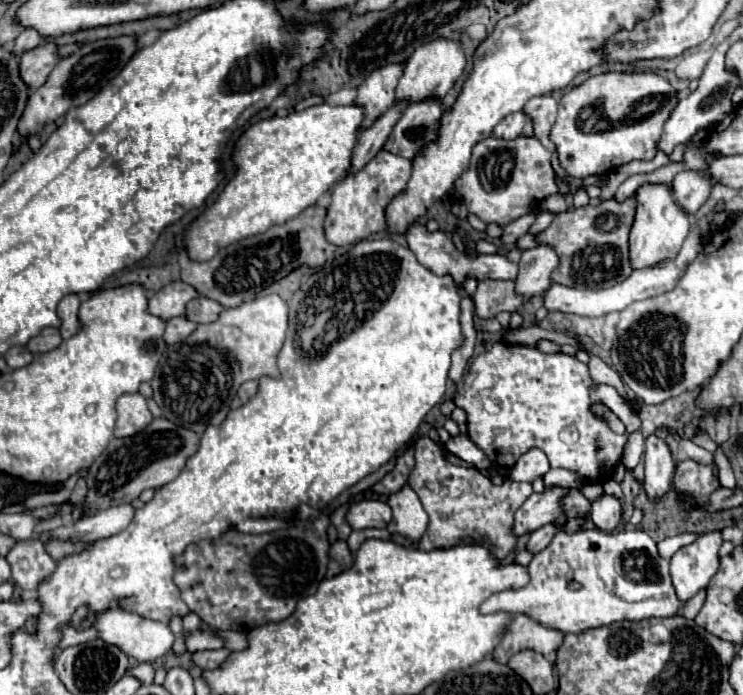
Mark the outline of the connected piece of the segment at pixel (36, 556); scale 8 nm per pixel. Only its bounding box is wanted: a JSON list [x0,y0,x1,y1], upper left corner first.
[5,540,55,590]

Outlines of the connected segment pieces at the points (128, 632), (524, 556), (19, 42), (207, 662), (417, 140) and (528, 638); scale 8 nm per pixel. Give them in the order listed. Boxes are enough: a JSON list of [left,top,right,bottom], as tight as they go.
[[71,608,173,662],[515,536,533,566],[13,28,41,56],[191,648,229,668],[383,100,447,158],[491,614,563,664]]

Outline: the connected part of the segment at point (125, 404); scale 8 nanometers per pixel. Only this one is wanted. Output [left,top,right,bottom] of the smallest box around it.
[115,394,153,436]

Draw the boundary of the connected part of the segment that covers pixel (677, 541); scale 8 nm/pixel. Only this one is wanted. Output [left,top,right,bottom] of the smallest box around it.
[657,534,697,560]

